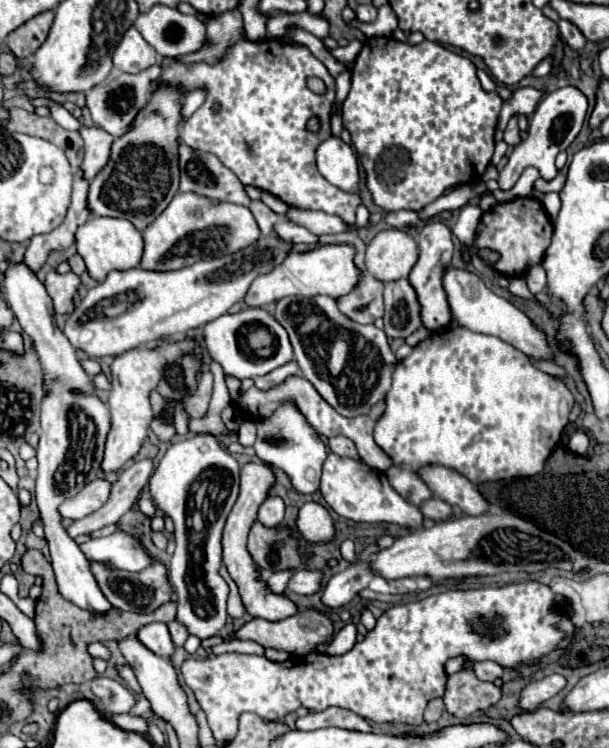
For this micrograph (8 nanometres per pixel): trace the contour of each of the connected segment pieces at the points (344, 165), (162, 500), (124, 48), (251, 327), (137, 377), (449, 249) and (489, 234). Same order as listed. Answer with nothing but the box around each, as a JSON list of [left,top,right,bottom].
[[317,135,359,193],[149,433,239,639],[113,27,157,73],[203,309,293,379],[101,339,193,475],[409,221,453,333],[463,197,553,279]]

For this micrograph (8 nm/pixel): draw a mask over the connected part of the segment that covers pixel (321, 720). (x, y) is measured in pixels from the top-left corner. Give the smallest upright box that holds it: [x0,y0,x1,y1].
[295,707,371,731]

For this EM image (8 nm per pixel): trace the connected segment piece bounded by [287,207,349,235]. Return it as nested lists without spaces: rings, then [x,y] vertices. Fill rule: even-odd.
[[[291,207],[287,217],[289,217],[289,221],[307,227],[315,235],[343,233],[343,231],[349,229],[349,223],[341,223],[341,219],[337,219],[337,215],[327,215],[327,213],[321,213],[321,211],[303,211],[303,209]]]

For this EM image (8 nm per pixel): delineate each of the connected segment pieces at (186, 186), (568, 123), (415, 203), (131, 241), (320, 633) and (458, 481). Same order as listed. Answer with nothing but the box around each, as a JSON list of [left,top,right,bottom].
[[179,143,251,207],[499,87,587,191],[343,37,503,213],[75,217,143,281],[235,609,333,655],[419,465,489,515]]

